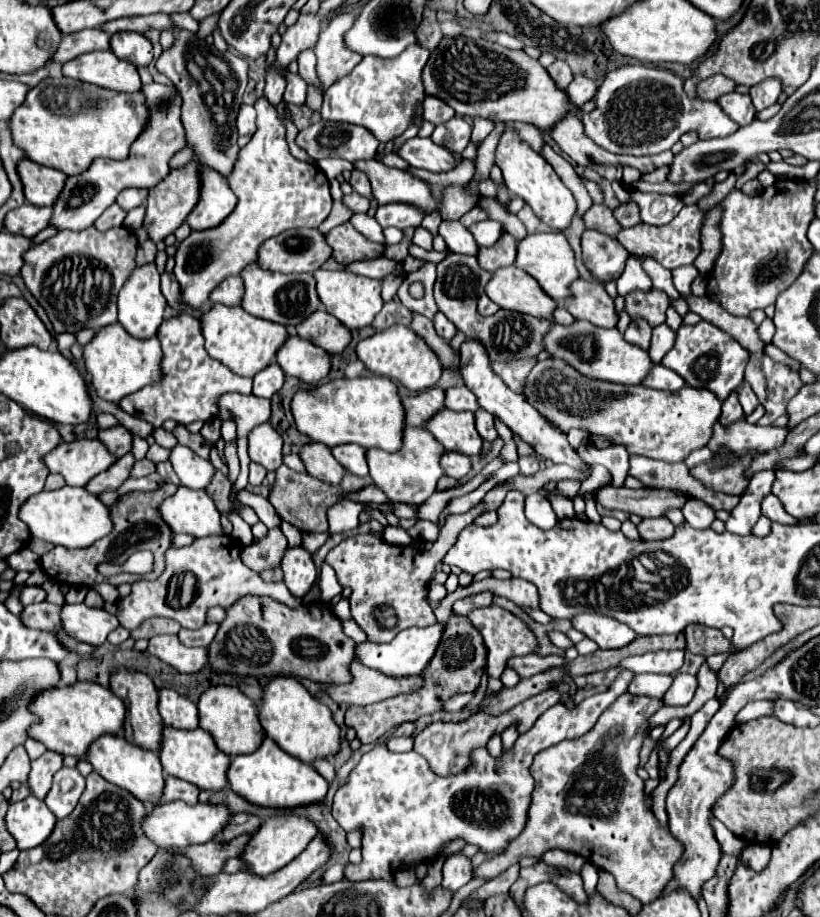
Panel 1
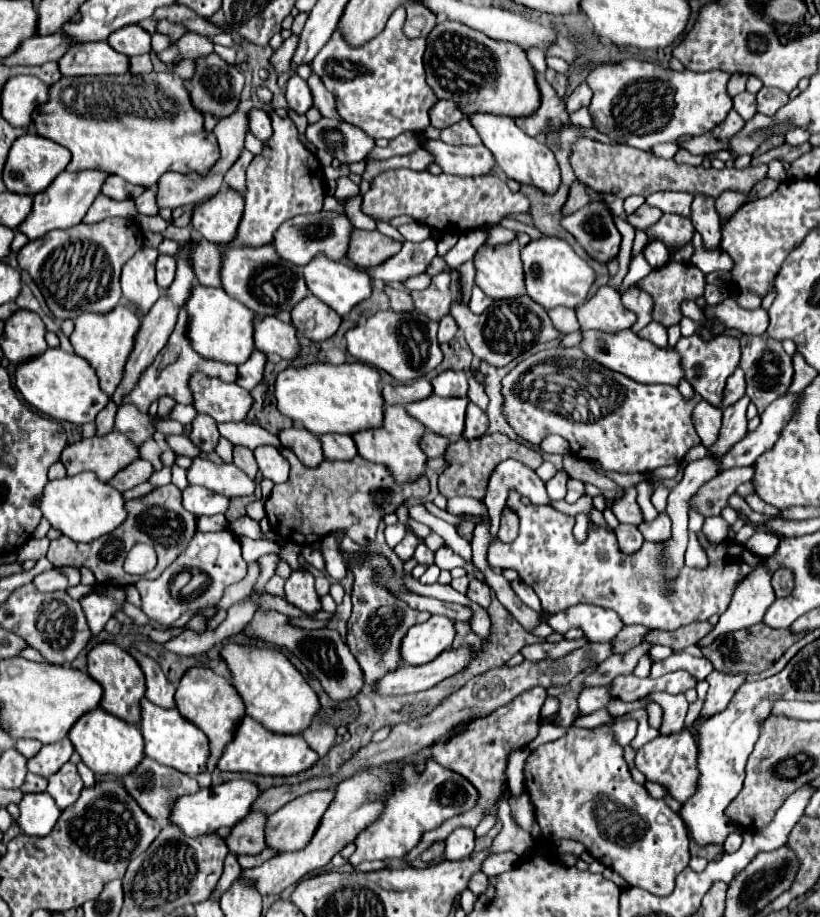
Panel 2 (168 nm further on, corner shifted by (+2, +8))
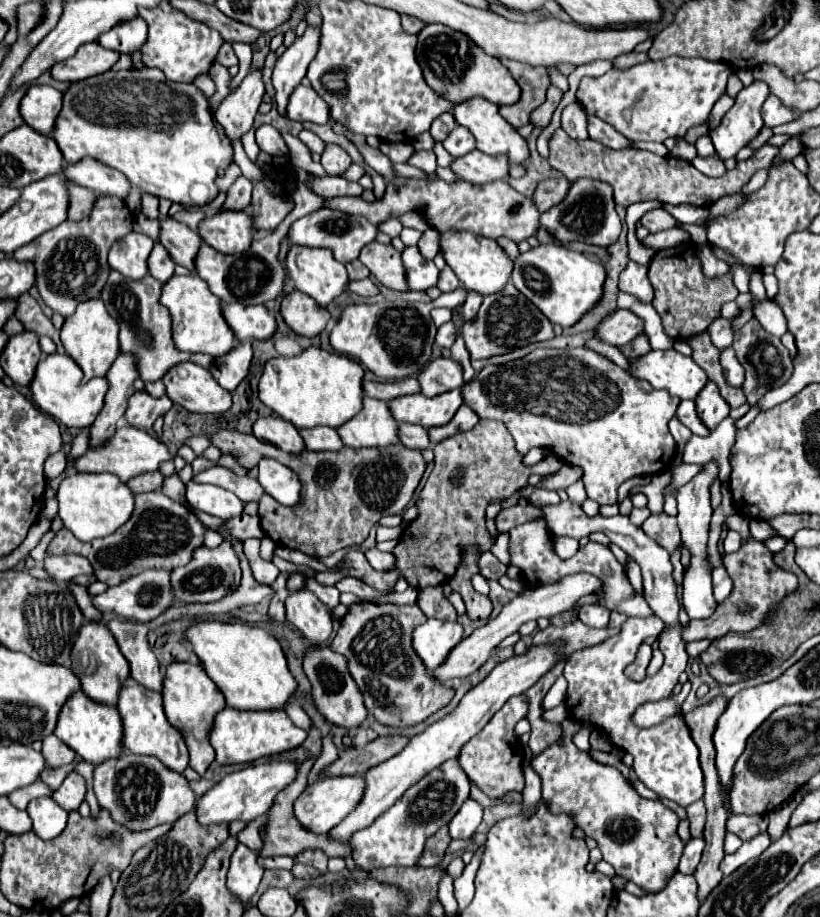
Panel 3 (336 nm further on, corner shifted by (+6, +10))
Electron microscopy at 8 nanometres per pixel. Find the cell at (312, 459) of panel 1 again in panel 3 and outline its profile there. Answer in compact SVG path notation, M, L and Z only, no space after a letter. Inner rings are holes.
M280 417L258 419L252 427L252 433L258 439L272 443L286 453L302 453L306 449L304 439L300 437L300 431L290 421Z

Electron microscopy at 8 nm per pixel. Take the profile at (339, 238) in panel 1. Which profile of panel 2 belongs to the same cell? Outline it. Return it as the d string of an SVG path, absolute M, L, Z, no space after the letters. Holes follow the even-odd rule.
M356 229L352 233L348 261L354 265L362 265L362 267L376 267L376 263L384 263L384 259L390 259L390 255L396 255L400 247L402 243L378 231Z

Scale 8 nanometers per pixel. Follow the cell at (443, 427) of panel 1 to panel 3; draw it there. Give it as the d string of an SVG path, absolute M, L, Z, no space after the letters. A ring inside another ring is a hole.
M452 389L438 397L424 397L422 393L398 397L390 401L390 411L398 423L414 423L422 427L440 427L446 425L458 407L464 403L462 391Z

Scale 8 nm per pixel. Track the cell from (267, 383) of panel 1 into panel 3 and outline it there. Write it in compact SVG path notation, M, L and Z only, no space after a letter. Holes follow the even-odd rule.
M238 343L238 347L232 349L232 353L216 357L216 369L212 369L212 375L224 389L234 391L248 375L250 361L252 361L252 345Z

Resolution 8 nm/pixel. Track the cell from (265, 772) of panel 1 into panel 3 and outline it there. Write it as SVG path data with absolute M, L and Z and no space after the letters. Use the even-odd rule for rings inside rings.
M226 707L220 717L214 719L214 729L210 733L210 743L216 751L216 761L220 765L234 763L250 763L260 757L278 755L284 751L292 751L306 741L306 733L296 727L286 711L280 713L240 713L232 707Z

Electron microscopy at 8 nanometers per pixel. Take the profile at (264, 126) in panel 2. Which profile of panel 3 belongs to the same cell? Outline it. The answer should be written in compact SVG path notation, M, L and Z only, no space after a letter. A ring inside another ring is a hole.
M264 123L256 129L256 143L268 155L288 155L288 147L286 147L282 135L272 125Z

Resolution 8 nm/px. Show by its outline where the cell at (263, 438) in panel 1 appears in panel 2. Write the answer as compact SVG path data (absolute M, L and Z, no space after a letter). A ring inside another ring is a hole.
M262 445L262 447L256 447L254 449L254 455L256 455L256 461L258 461L258 467L262 471L262 475L266 479L270 479L272 483L284 483L288 481L288 461L280 455L280 451L272 445Z

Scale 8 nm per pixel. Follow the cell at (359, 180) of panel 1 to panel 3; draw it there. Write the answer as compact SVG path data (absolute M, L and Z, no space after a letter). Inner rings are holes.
M416 151L416 153L408 159L408 165L418 167L420 171L432 175L432 173L436 171L436 155L434 155L434 151Z

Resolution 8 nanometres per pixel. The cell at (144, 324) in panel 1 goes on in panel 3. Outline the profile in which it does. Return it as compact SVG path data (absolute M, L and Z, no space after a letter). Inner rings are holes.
M130 233L122 241L114 245L114 249L108 255L108 263L114 271L124 275L126 279L140 281L144 275L148 275L148 255L152 251L154 243L148 235L142 233Z

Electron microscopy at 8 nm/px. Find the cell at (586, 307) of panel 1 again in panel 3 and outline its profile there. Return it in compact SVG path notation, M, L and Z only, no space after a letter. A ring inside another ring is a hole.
M614 309L598 323L596 335L602 341L620 347L632 341L632 337L636 337L640 329L644 329L644 321L636 313L628 309Z

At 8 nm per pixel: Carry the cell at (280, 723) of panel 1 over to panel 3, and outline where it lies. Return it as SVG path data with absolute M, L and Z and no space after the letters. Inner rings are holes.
M204 621L190 627L186 637L208 677L224 693L228 707L240 711L272 711L284 709L294 699L298 683L288 669L280 643L264 629L246 623Z

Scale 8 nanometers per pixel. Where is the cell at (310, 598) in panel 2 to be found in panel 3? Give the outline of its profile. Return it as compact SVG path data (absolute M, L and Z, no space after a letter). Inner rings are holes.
M308 589L288 595L286 617L308 639L306 645L324 645L332 631L332 619L326 605Z

